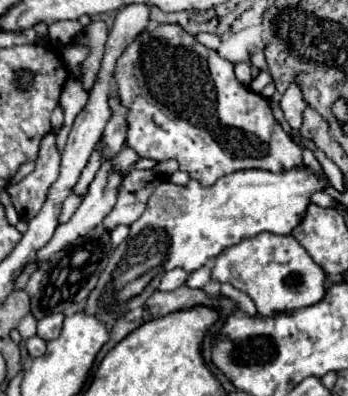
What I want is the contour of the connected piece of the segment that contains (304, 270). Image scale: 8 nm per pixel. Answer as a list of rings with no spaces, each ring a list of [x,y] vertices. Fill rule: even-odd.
[[[263,232],[225,248],[213,260],[211,278],[227,282],[251,296],[261,316],[275,316],[279,312],[317,304],[323,298],[327,274],[293,236],[271,236],[269,232]]]

